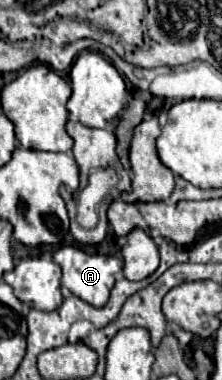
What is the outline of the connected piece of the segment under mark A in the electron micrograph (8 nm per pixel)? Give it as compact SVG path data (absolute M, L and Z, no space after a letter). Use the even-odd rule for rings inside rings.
M61 246L55 254L53 260L61 266L63 270L63 278L61 278L61 286L65 286L67 290L71 290L71 294L75 294L77 298L81 298L83 302L101 308L107 304L111 288L115 284L115 274L121 272L123 262L115 256L89 256L83 250L75 248L75 246Z

